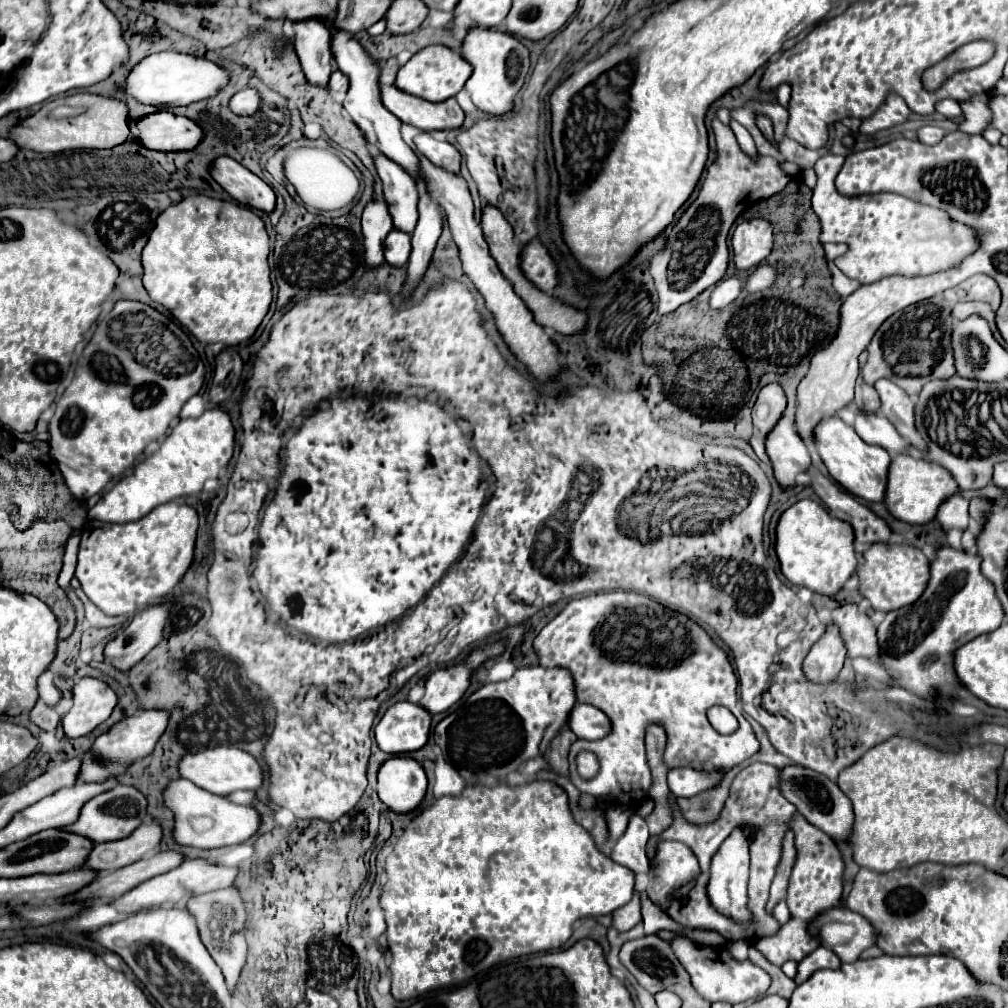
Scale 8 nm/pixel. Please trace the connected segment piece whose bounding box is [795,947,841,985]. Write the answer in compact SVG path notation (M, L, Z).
M817 947L811 955L807 955L803 961L799 961L795 983L801 985L803 981L809 979L811 973L815 973L819 969L837 969L839 965L841 965L841 961L833 951L829 951L825 947Z

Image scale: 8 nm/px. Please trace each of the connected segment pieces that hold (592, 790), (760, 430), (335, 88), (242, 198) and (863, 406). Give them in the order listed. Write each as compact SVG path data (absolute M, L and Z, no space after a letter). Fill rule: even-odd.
M611 591L611 593L595 593L581 599L573 599L553 621L549 621L541 629L541 633L533 641L533 649L537 657L549 657L551 665L563 667L571 673L575 681L577 703L595 705L601 711L605 711L611 719L613 727L607 737L599 741L578 739L571 745L569 779L581 793L589 793L593 797L609 797L631 811L635 811L645 801L653 781L643 745L645 727L649 723L661 723L667 731L667 747L663 753L667 769L689 767L704 772L715 769L729 771L731 767L739 765L741 761L745 761L747 757L759 751L759 747L755 747L755 733L737 703L737 677L729 663L727 653L707 635L705 629L701 629L687 615L667 609L657 601L649 599L647 595L629 593L629 591ZM713 705L723 705L729 711L733 711L739 724L733 735L717 733L707 721L707 709Z
M769 383L761 387L755 407L753 407L753 427L759 437L765 439L769 435L769 431L781 419L785 405L787 405L785 393L777 383Z
M341 71L331 73L331 79L329 79L329 91L331 91L331 93L337 93L337 95L343 95L347 89L349 89L349 79L347 79Z
M219 157L211 167L211 175L241 205L265 213L271 213L275 209L273 189L249 169L245 169L241 163L231 161L229 157Z
M859 375L857 379L857 387L855 387L855 405L859 411L863 413L875 413L879 409L879 395L873 387L869 387L863 377Z

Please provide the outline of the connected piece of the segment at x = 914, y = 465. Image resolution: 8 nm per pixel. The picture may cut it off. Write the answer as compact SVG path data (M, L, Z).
M911 455L893 457L891 467L889 467L889 477L887 477L887 495L885 495L885 505L893 517L905 523L913 523L913 525L927 525L937 517L937 509L941 507L941 503L945 503L951 495L961 495L967 501L971 501L975 496L996 500L1005 497L1006 492L992 483L980 490L962 491L955 477L939 463L925 461L925 459L913 459Z

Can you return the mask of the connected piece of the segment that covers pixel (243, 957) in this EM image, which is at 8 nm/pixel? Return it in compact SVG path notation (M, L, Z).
M227 887L227 889L195 895L187 901L187 909L195 915L201 941L207 947L213 961L223 971L227 987L233 991L239 983L241 971L247 961L247 941L245 941L245 917L247 915L245 915L243 899L241 899L239 891L235 887Z

